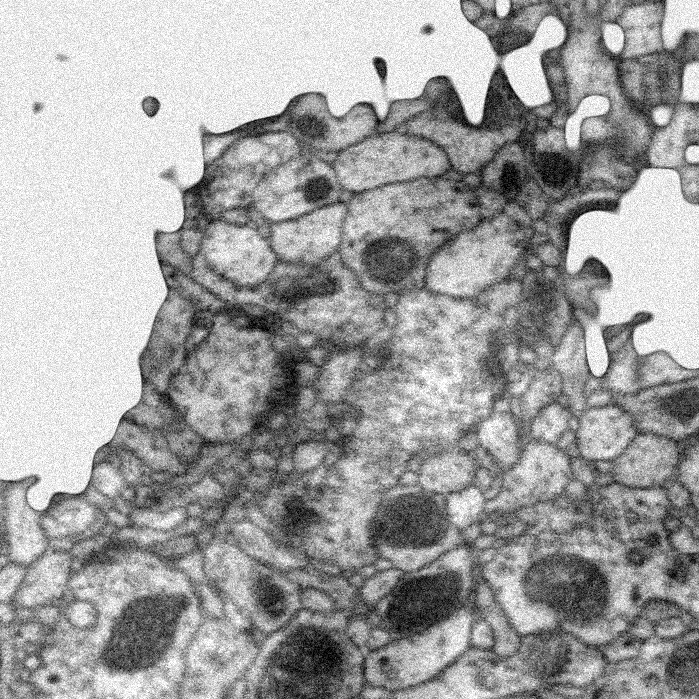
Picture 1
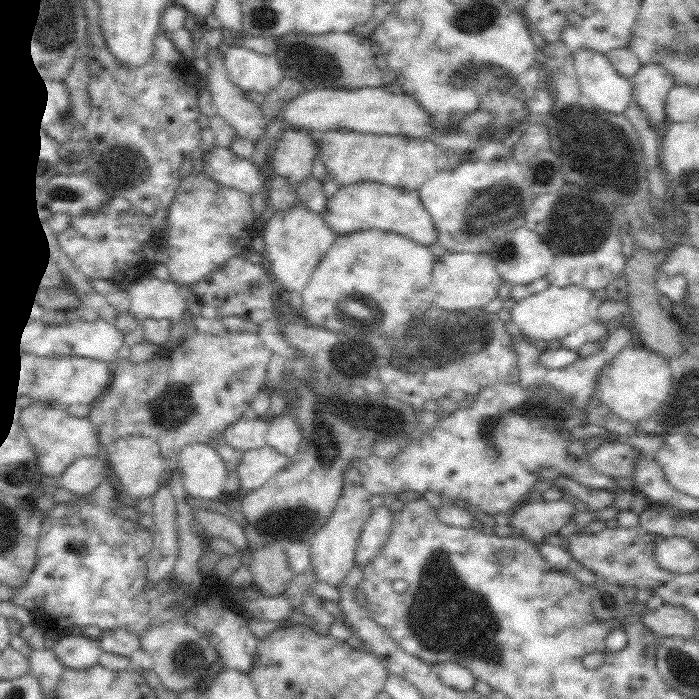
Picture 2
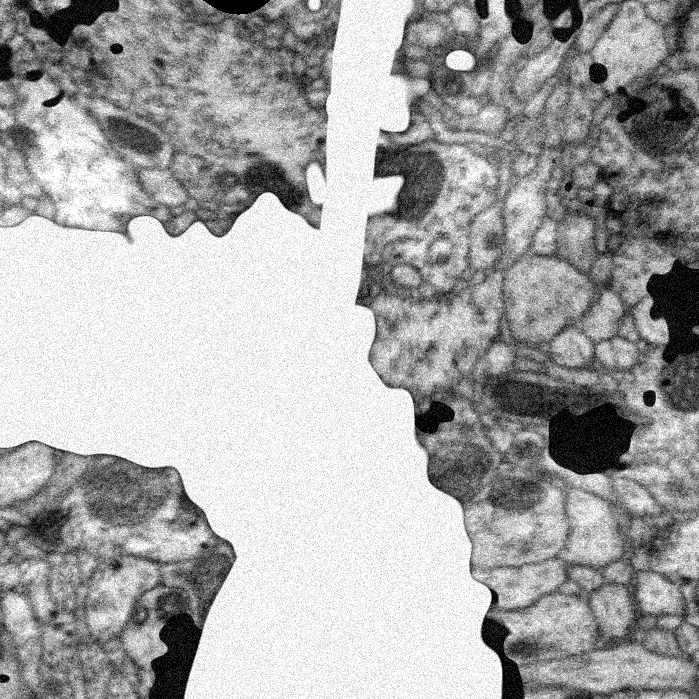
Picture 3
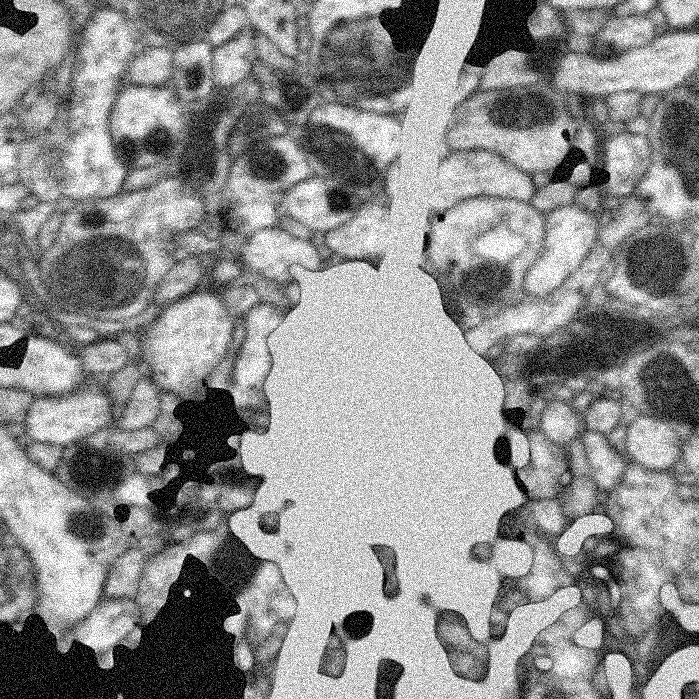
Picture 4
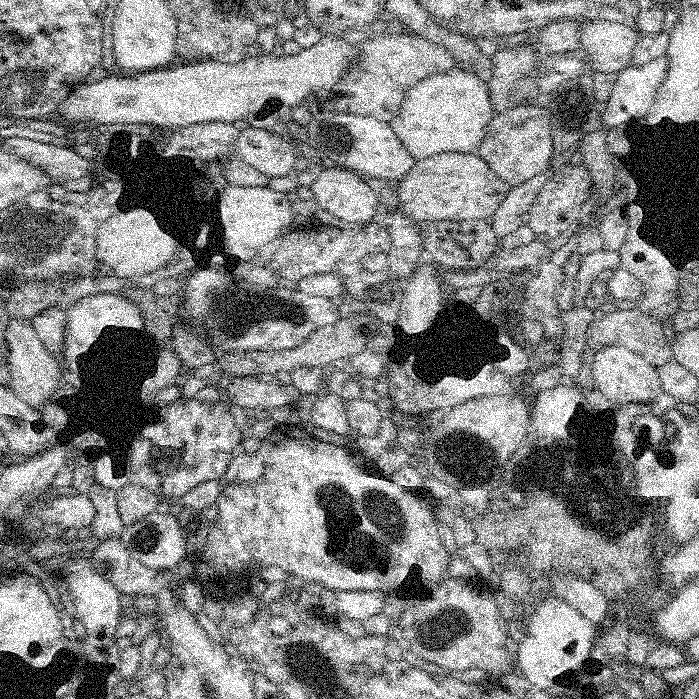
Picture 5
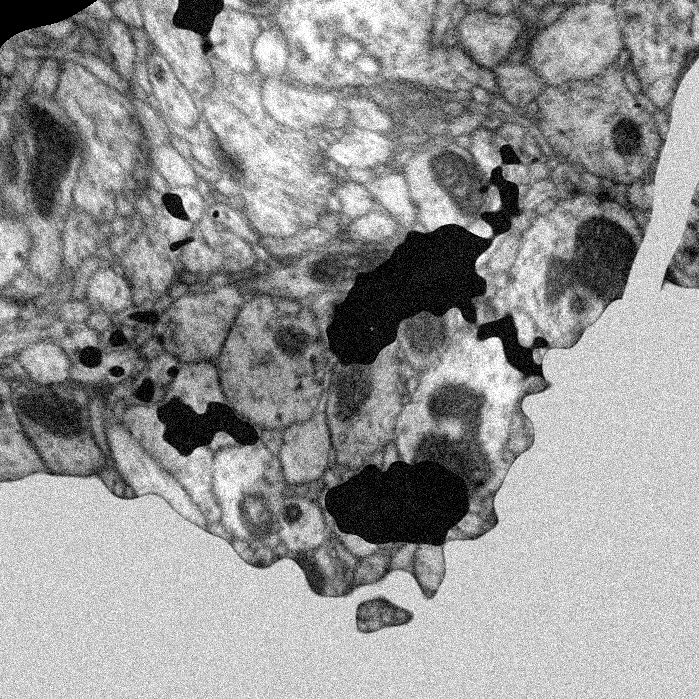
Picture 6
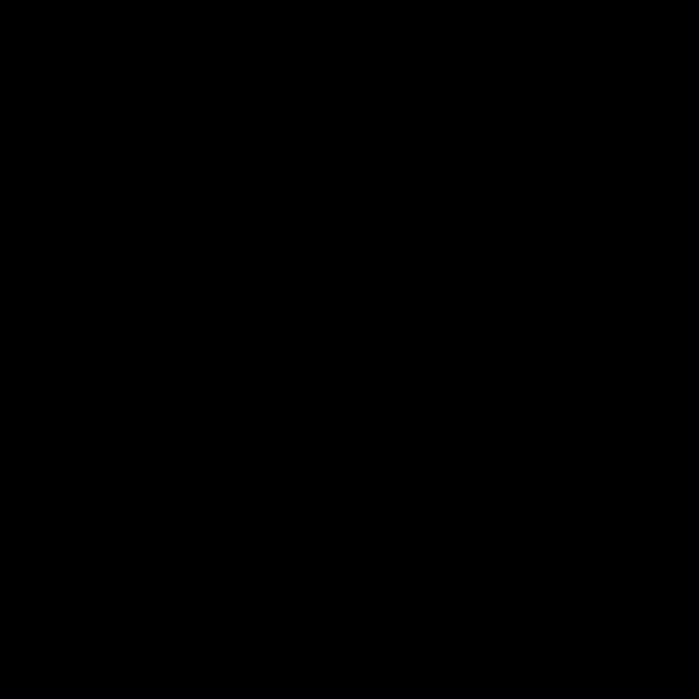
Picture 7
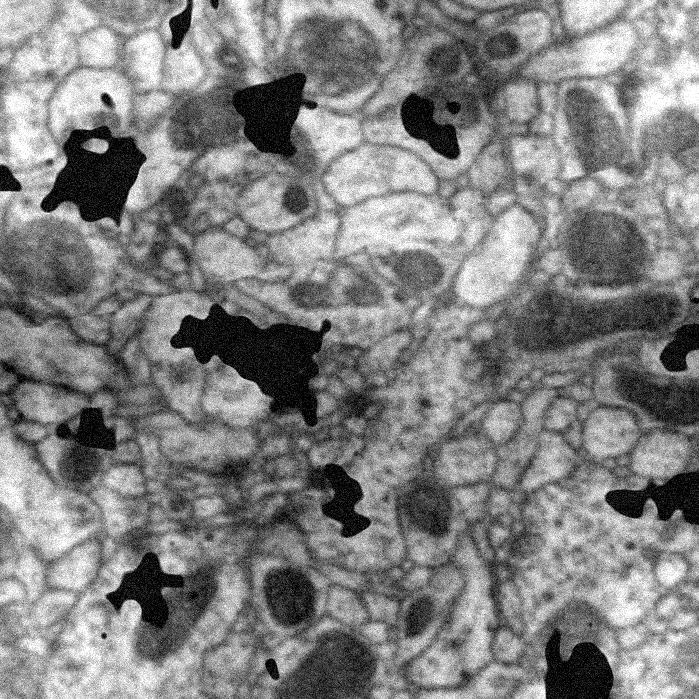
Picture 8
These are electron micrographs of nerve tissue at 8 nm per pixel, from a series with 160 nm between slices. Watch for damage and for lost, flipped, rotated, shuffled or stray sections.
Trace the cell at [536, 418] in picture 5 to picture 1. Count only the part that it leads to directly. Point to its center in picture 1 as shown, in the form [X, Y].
[602, 433]

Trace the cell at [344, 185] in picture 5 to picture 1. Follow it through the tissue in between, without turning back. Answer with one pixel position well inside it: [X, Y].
[313, 236]

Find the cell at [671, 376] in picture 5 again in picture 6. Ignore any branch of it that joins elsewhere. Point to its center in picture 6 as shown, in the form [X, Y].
[269, 51]

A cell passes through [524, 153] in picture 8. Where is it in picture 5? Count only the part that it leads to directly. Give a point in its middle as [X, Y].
[633, 98]

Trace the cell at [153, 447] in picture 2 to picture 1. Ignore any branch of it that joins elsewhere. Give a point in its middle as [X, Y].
[650, 460]

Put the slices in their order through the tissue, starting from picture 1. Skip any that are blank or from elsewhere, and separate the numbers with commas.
1, 8, 4, 3, 2, 6, 5

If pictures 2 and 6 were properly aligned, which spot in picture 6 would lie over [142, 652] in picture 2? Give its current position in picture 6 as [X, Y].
[493, 11]

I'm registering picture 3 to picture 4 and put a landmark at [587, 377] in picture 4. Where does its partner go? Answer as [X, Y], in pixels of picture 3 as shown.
[604, 387]

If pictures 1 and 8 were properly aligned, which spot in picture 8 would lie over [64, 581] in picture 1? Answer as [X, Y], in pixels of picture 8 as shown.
[79, 579]

